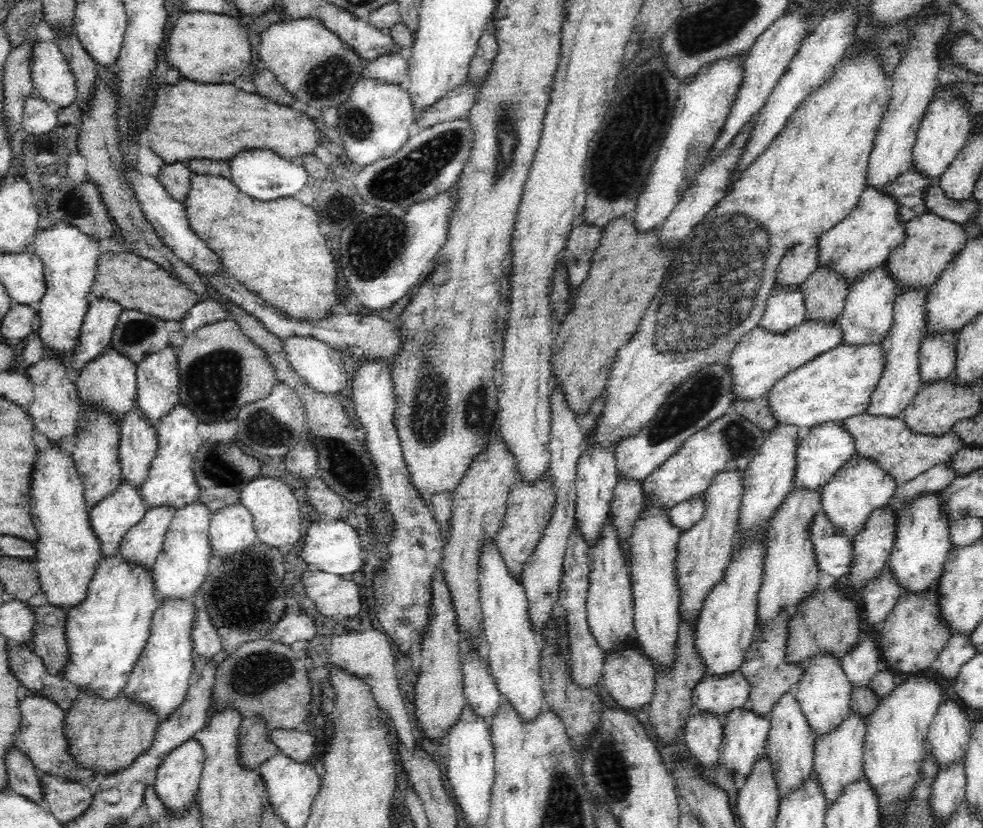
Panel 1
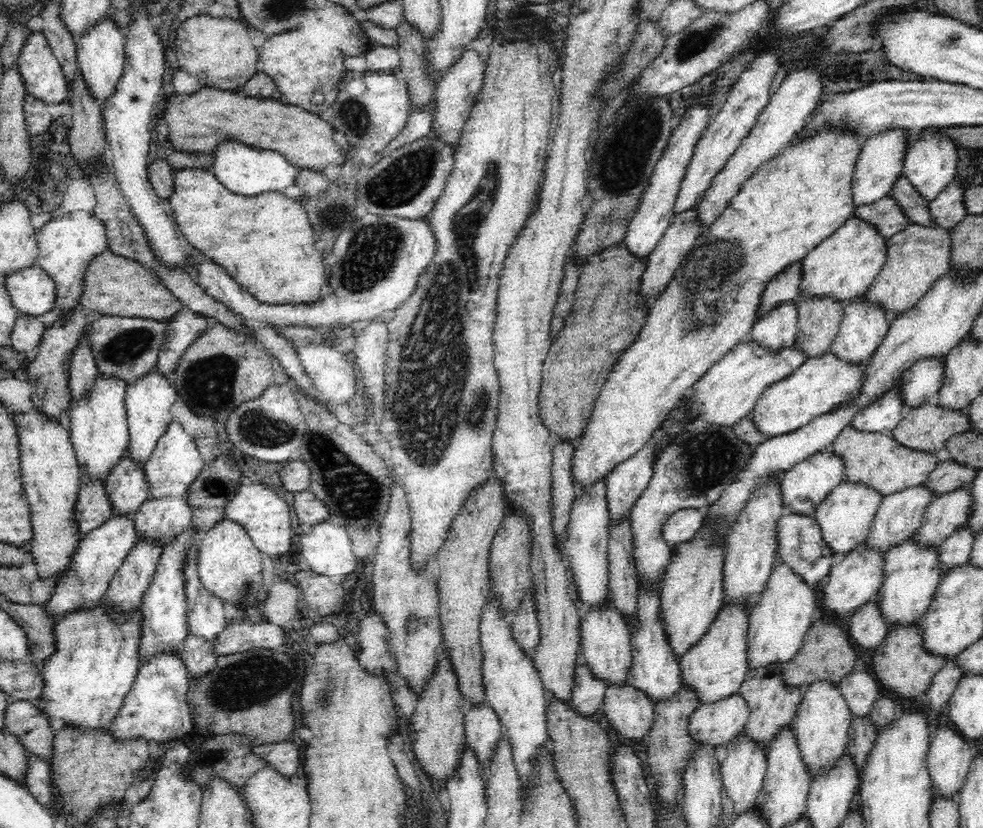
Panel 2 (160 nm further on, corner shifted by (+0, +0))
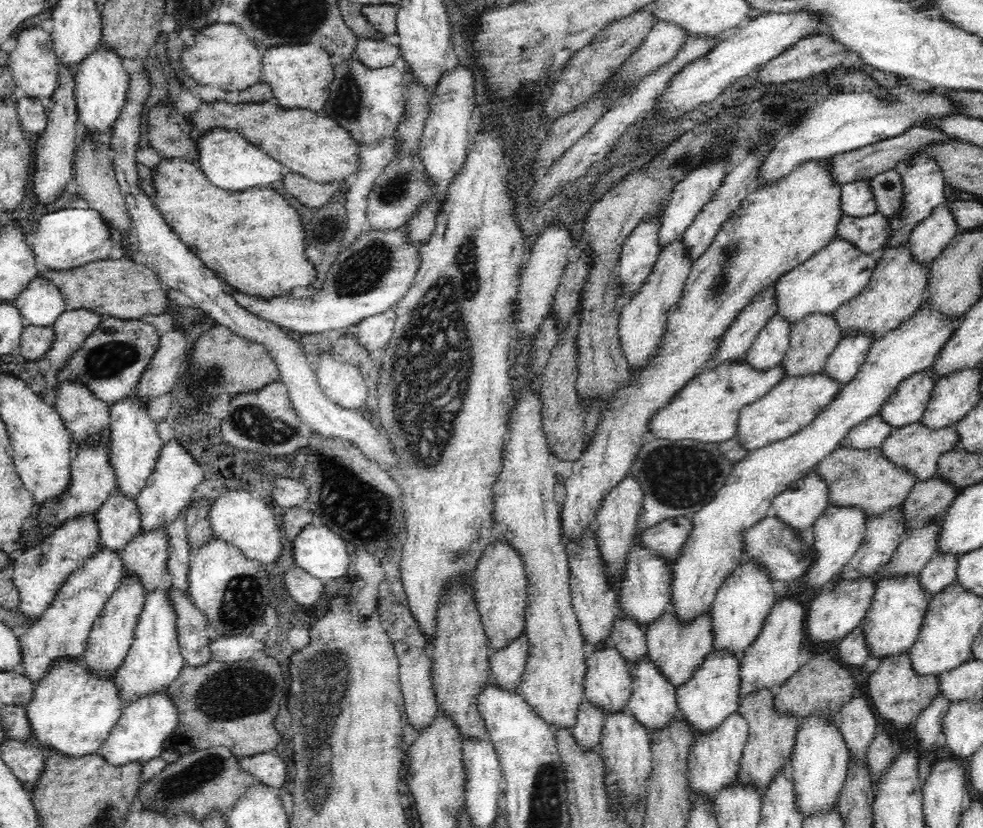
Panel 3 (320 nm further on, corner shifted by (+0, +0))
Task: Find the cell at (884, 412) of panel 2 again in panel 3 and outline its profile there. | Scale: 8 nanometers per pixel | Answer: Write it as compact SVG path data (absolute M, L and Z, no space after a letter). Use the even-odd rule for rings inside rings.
M877 413L853 426L840 445L848 445L858 449L880 447L892 429L892 425L884 419L884 416Z

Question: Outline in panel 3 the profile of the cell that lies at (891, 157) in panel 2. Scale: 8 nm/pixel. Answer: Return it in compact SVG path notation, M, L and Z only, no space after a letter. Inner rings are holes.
M872 177L856 179L841 186L844 215L861 217L877 211Z

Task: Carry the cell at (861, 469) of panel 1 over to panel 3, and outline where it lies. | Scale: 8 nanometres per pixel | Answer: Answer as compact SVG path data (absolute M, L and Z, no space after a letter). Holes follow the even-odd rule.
M829 504L809 529L812 533L817 559L807 574L804 574L804 578L800 578L799 581L806 588L823 587L834 575L838 575L859 550L861 540L866 534L867 520L868 513L864 507Z

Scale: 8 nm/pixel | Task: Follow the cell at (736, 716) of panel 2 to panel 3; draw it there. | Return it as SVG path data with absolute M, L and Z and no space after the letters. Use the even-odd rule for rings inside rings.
M738 711L731 712L719 725L695 734L688 751L689 780L691 792L696 798L700 794L713 799L722 788L728 786L736 777L740 768L746 739L749 735L747 718Z

